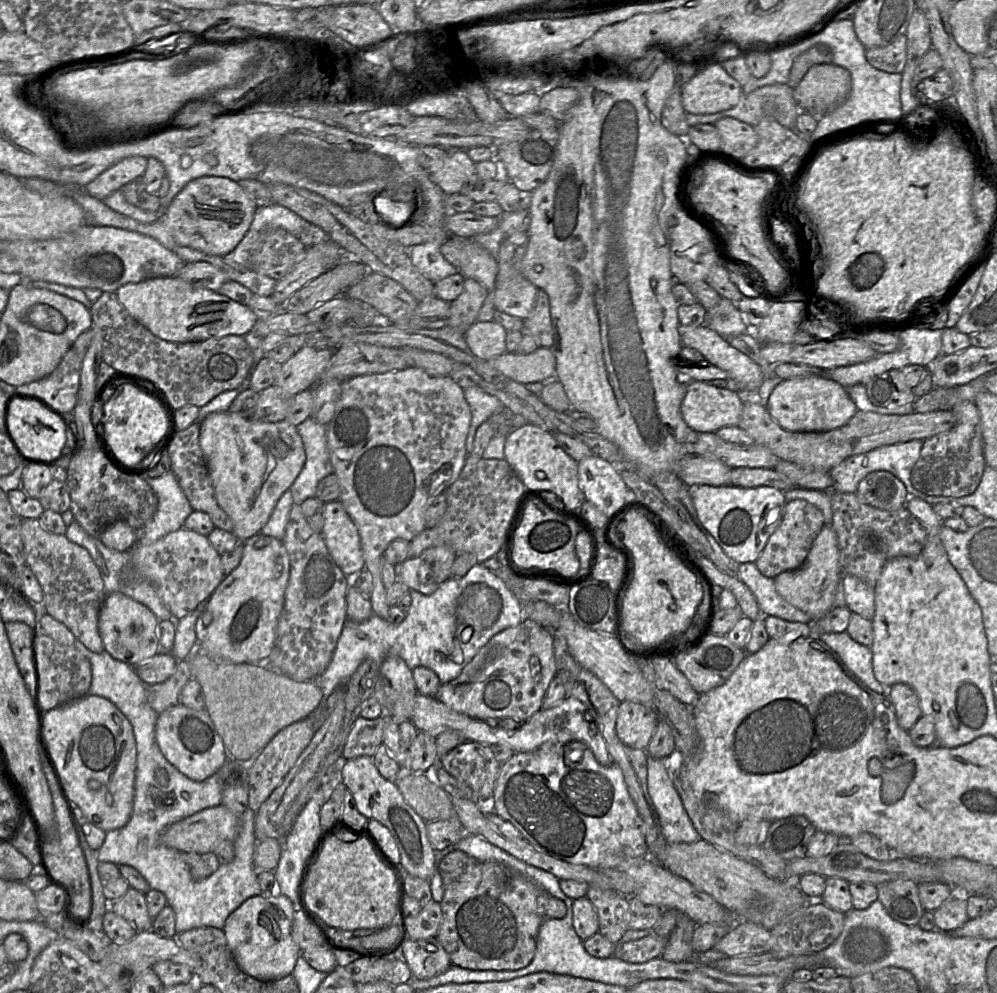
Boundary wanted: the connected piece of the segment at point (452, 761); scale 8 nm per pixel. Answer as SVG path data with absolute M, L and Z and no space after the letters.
M465 741L439 759L439 764L459 782L463 782L472 790L474 802L491 799L495 782L502 764L495 758L491 746L474 741Z

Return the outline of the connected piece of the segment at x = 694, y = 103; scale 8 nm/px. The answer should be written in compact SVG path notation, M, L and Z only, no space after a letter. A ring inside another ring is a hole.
M701 62L697 73L681 89L681 104L686 113L714 114L736 106L741 95L742 87L720 63Z

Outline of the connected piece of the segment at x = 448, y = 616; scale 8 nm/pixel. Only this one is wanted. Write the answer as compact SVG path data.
M482 564L474 565L461 578L447 579L431 595L423 595L415 590L409 590L409 594L412 598L411 606L405 619L398 625L374 613L363 622L346 620L330 664L314 680L322 689L324 700L337 687L346 686L350 677L365 659L371 659L380 666L386 657L392 655L402 658L411 670L418 666L427 667L438 675L441 684L448 683L461 674L463 668L494 635L507 628L516 627L524 621L524 607L520 601L495 572L485 568Z

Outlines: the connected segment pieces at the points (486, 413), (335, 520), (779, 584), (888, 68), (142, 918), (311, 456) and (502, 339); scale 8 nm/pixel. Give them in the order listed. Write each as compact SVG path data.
M480 386L464 389L465 399L471 410L471 423L466 439L468 455L473 451L477 429L492 415L506 410L504 404L495 396L485 392Z
M340 501L326 502L321 534L334 562L353 579L365 567L358 529Z
M825 524L815 538L803 564L795 570L780 573L773 580L778 594L790 605L807 613L812 620L819 619L832 608L836 608L833 607L833 602L841 578L837 535L831 524Z
M906 34L884 47L866 48L867 61L875 68L888 73L902 73L907 58Z
M129 887L125 895L111 903L109 908L131 923L137 931L151 930L153 919L148 914L144 893Z
M312 417L296 426L304 445L306 461L290 487L294 504L302 504L307 498L314 497L318 483L333 473L326 428Z
M494 320L476 321L466 331L465 339L474 356L490 360L506 353L506 334L505 328Z

